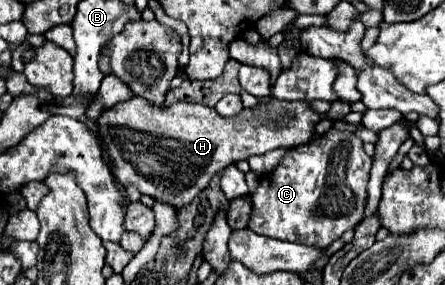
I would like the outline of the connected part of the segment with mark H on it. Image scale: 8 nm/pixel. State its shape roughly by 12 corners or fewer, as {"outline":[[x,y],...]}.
{"outline":[[133,97],[97,125],[123,185],[183,207],[225,167],[309,143],[305,101],[227,119]]}

